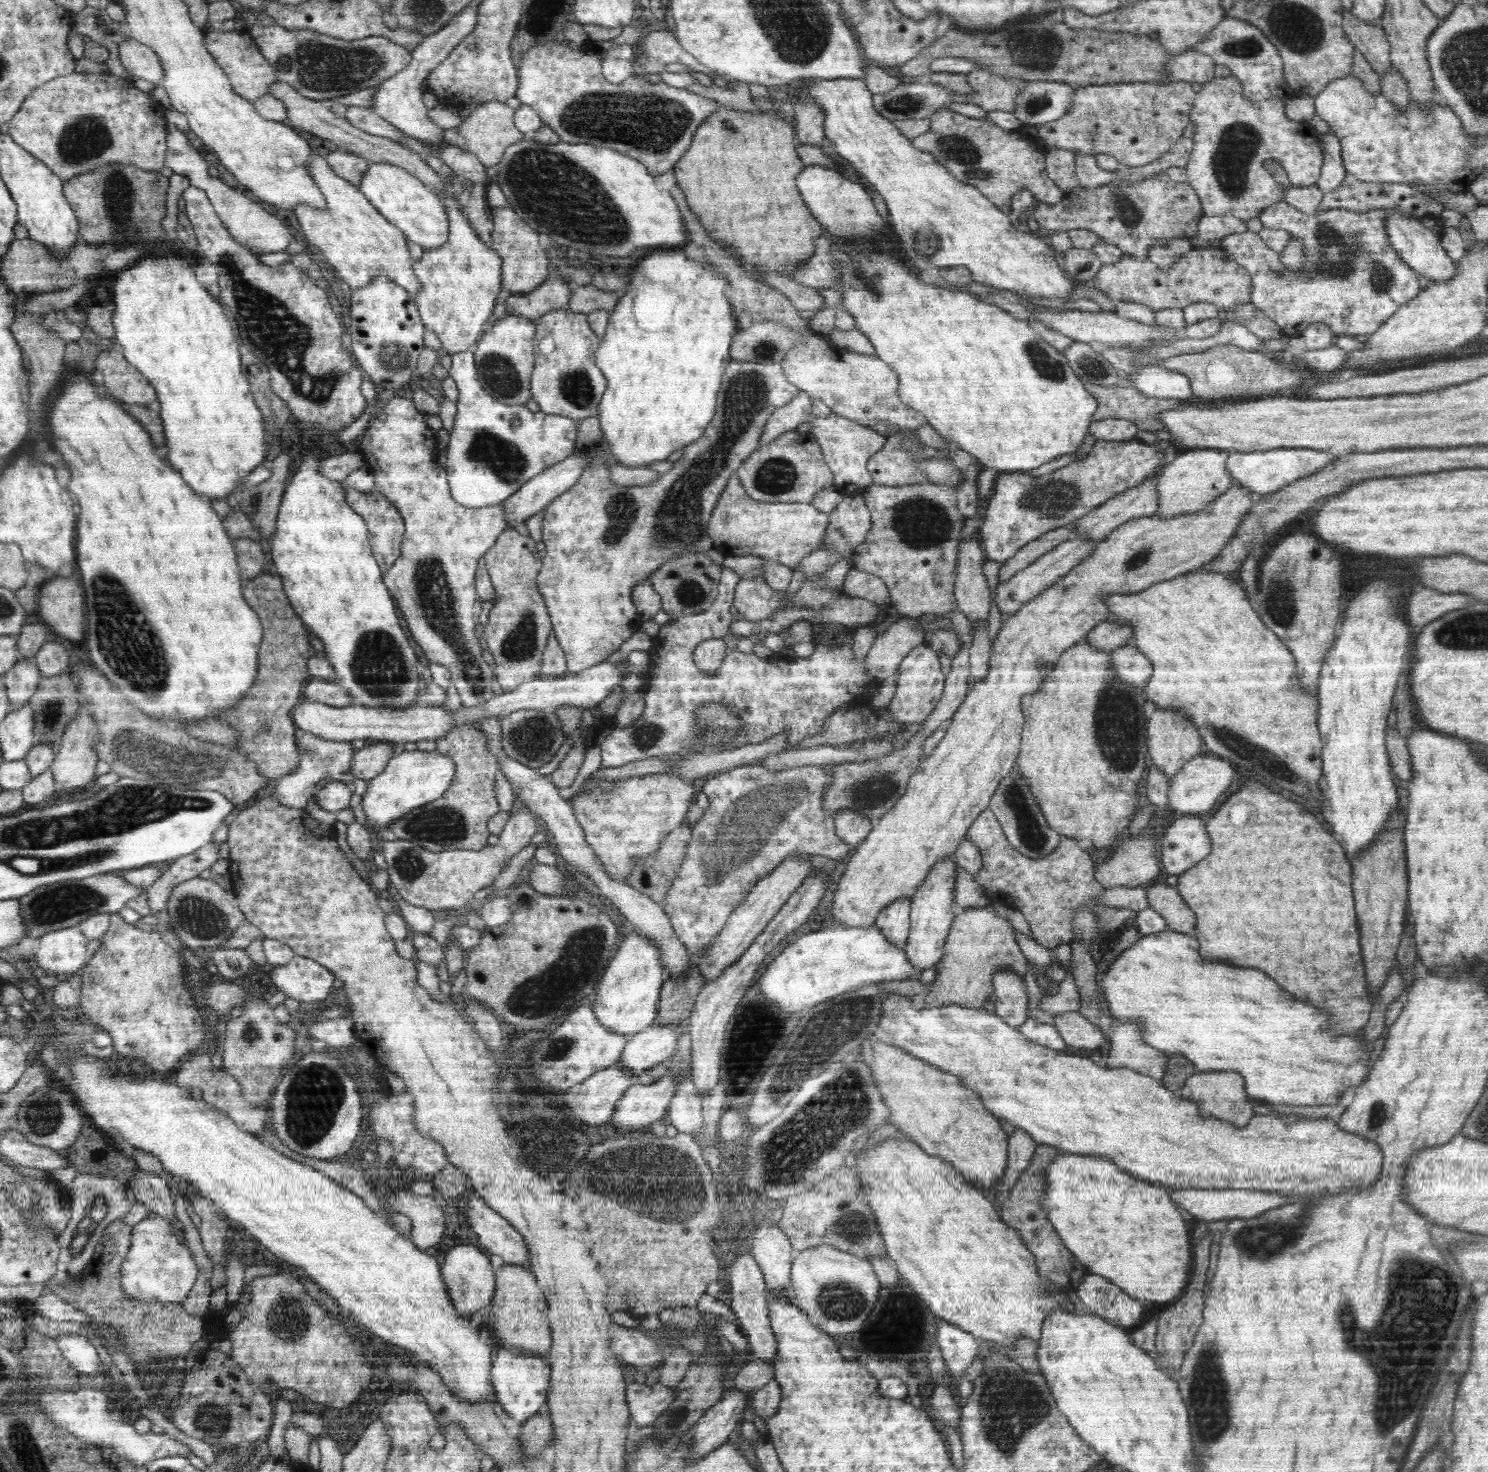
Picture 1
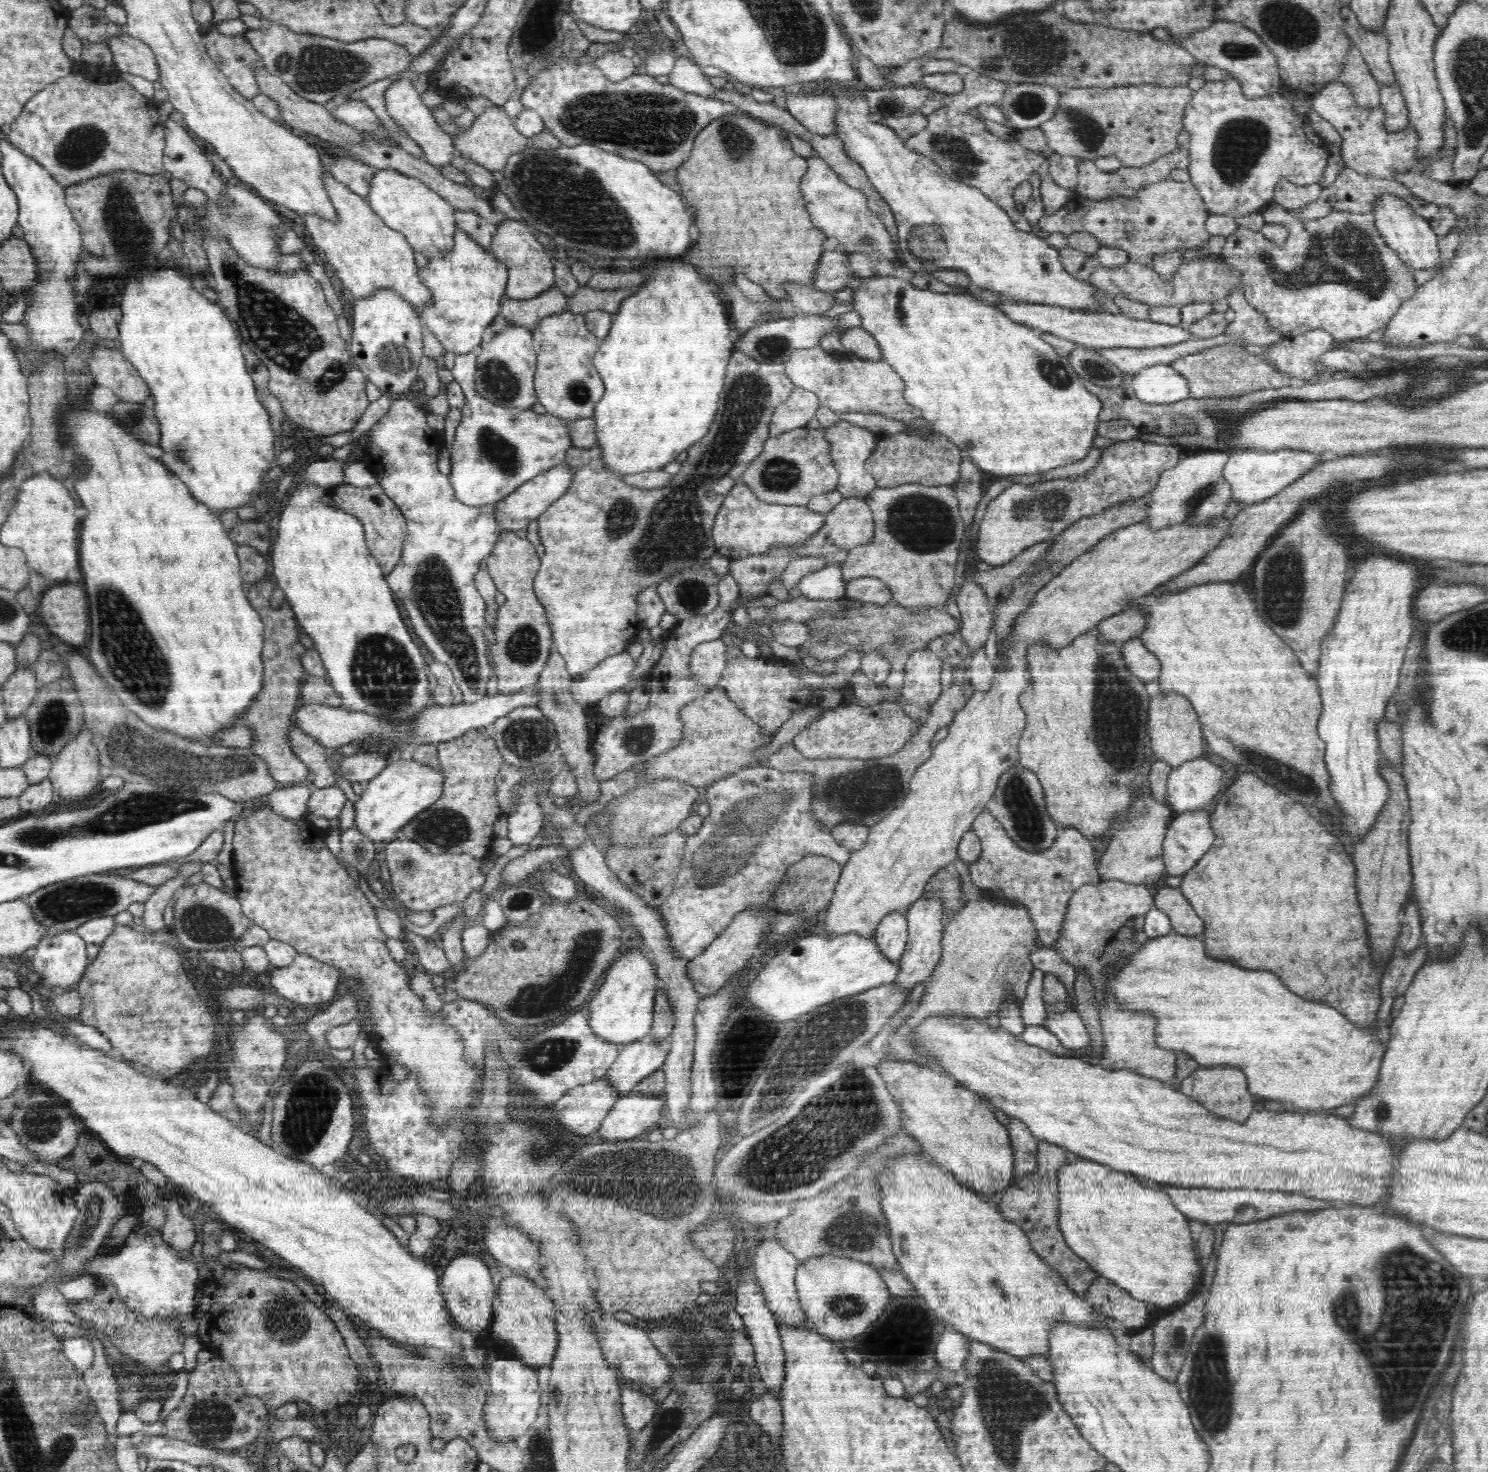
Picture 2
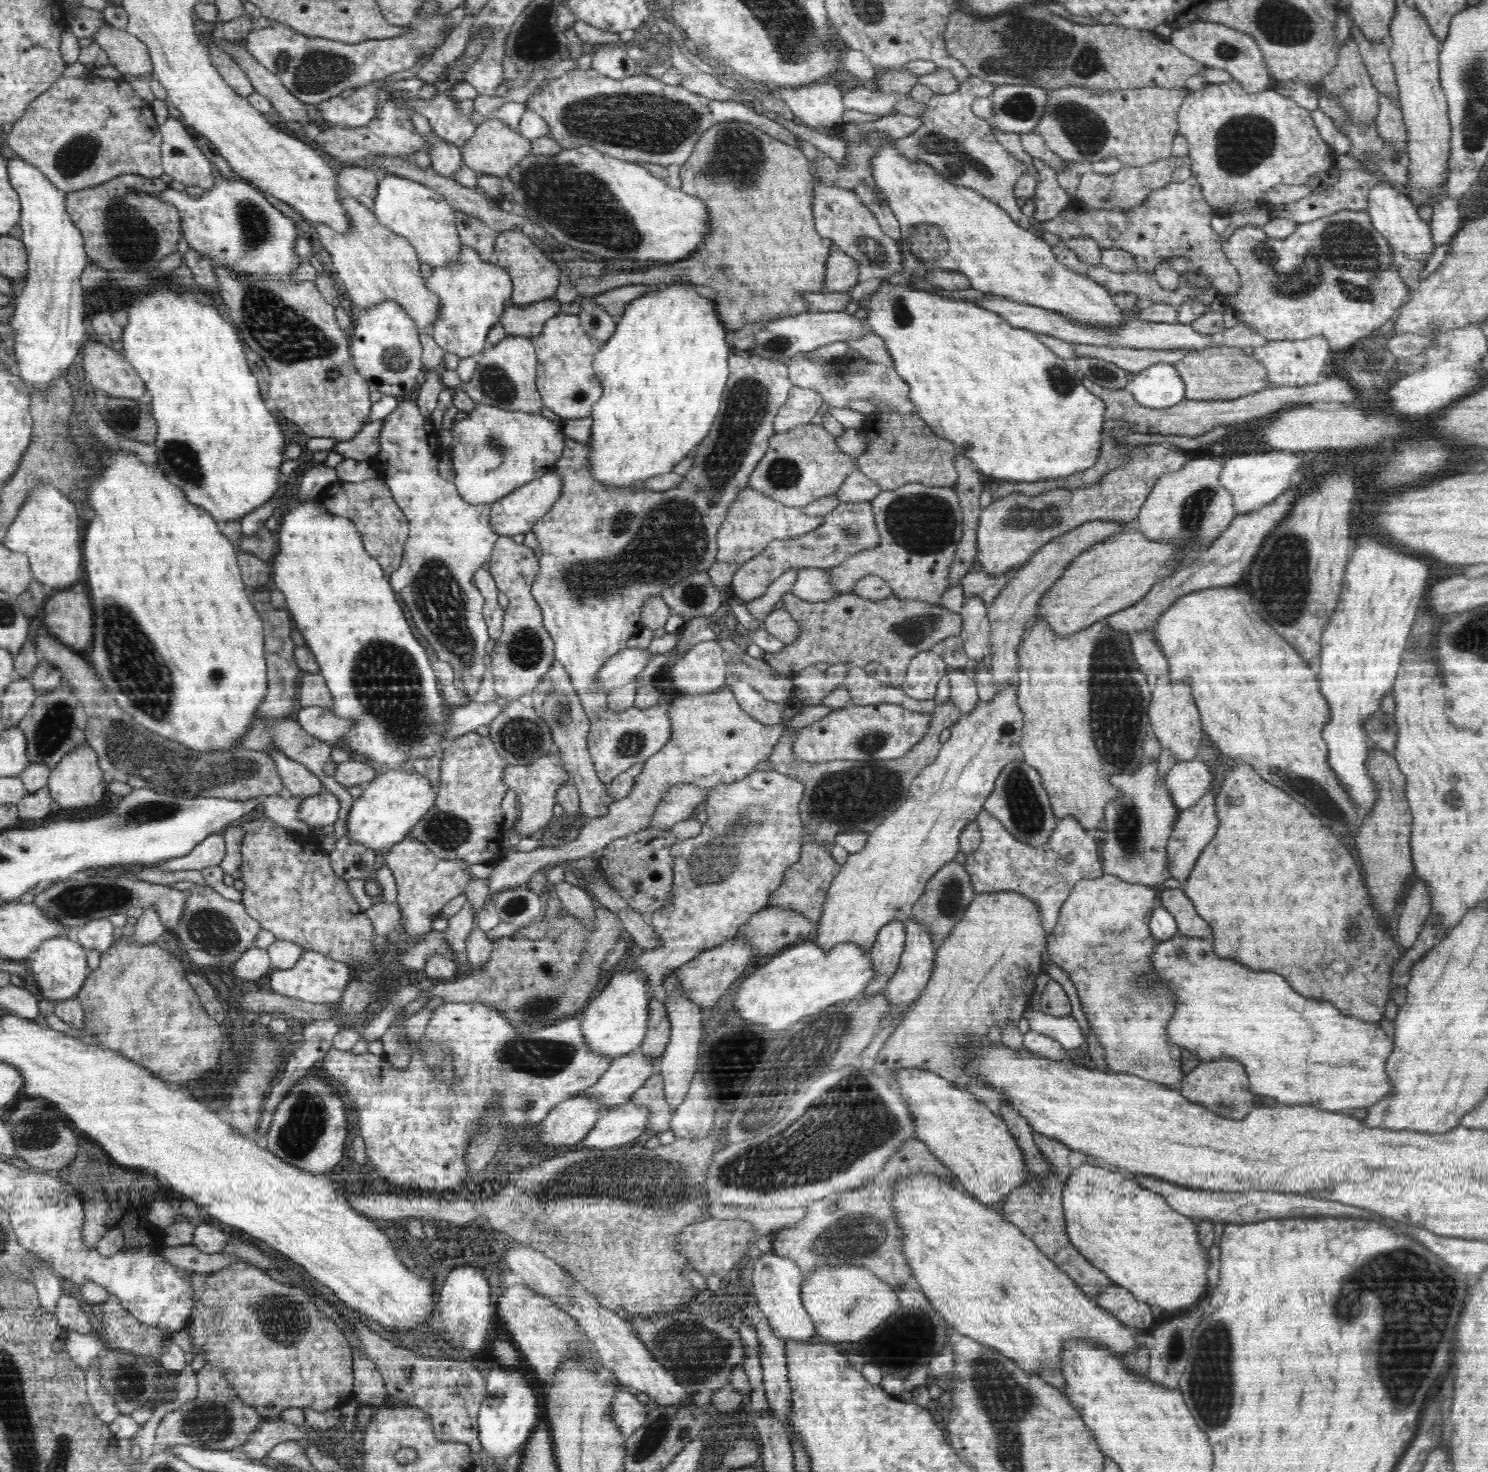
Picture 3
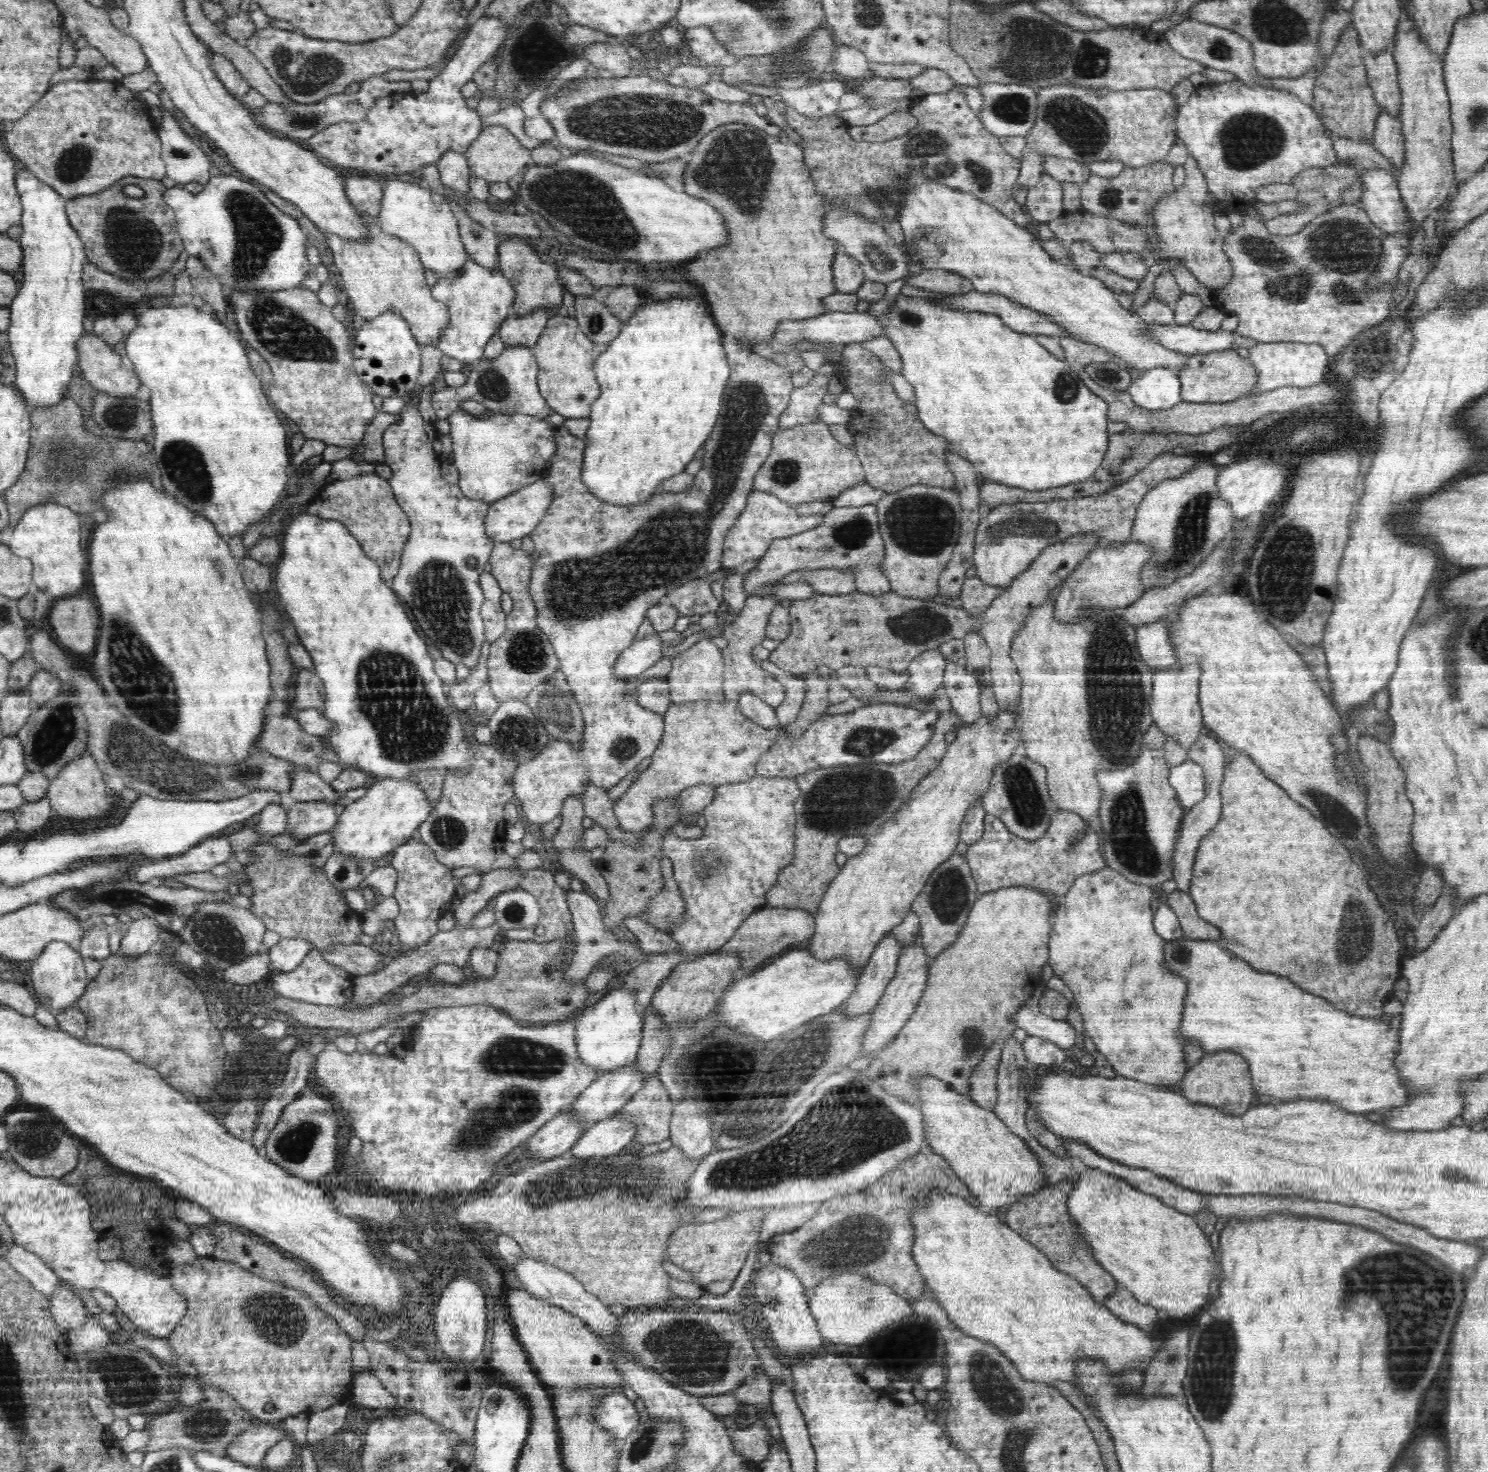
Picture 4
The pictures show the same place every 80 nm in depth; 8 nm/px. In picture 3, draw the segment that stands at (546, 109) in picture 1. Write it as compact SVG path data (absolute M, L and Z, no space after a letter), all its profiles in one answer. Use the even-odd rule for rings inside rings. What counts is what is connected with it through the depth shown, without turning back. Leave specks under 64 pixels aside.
M591 66L587 70L570 69L548 82L542 89L536 89L524 103L527 108L537 112L547 122L548 135L554 141L558 141L562 149L576 150L582 146L592 146L598 152L608 154L618 160L638 160L638 162L648 162L648 164L665 167L670 164L683 165L695 150L698 139L711 126L733 121L753 124L772 138L776 138L777 141L785 142L796 149L800 147L795 134L742 103L733 100L712 100L702 94L686 90L682 85L664 84L659 78L644 76L641 72L640 76L634 75L632 78L616 80L601 75Z

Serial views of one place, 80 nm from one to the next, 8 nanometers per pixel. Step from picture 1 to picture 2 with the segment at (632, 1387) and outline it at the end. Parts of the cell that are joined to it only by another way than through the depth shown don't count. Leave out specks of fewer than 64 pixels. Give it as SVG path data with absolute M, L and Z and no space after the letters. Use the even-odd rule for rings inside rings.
M624 1387L619 1399L619 1412L625 1422L628 1432L640 1431L656 1414L660 1403L650 1395L644 1395L639 1390Z

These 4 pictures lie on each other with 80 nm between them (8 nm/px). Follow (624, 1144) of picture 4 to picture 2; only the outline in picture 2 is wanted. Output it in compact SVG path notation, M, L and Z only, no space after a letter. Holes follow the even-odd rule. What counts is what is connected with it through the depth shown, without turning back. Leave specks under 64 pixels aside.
M630 1091L618 1097L612 1110L598 1126L597 1136L603 1141L623 1141L644 1137L656 1124L665 1104L665 1096L652 1098Z

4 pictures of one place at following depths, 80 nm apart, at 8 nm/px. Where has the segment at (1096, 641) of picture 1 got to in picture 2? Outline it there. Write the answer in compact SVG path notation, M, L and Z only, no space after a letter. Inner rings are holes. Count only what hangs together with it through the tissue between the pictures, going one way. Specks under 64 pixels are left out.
M1128 606L1124 611L1097 624L1100 635L1118 644L1137 638L1146 628L1147 614L1143 608Z

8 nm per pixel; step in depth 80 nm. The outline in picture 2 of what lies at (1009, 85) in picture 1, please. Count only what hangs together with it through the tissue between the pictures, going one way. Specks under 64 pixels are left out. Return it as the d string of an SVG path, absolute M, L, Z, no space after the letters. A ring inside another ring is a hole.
M974 69L962 77L964 90L954 94L954 96L946 95L946 100L944 100L946 106L926 116L927 126L918 134L908 138L905 141L905 148L912 150L913 153L920 153L921 156L928 157L953 181L980 189L980 192L1008 213L1008 216L1020 230L1031 233L1030 223L1023 213L1016 209L1016 202L1013 198L1014 191L1022 182L1030 180L1032 173L1038 174L1040 196L1046 215L1055 213L1059 208L1062 208L1076 192L1056 184L1056 181L1050 176L1046 157L1027 150L1016 139L1003 140L995 136L986 129L980 119L972 118L966 114L970 108L980 106L980 104L989 104L999 108L1001 96L1004 95L1008 83L982 76Z

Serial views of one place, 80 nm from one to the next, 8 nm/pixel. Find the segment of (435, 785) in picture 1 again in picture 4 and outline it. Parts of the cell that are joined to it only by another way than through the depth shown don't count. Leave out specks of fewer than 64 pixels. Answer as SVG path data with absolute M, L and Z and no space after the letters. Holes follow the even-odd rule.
M378 781L366 786L365 794L358 800L349 803L337 816L337 822L332 828L332 844L334 852L339 852L343 858L370 858L377 862L385 854L395 852L400 846L416 837L419 826L432 812L434 802L430 801L420 785L410 781Z

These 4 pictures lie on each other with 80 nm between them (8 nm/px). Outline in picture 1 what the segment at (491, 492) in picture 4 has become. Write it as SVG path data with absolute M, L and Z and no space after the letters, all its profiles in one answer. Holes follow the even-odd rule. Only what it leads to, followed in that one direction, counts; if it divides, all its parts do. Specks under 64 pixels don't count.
M472 345L471 349L464 353L452 355L452 368L449 374L456 383L459 394L455 400L456 420L449 432L445 471L452 499L468 508L482 508L502 504L525 486L531 478L576 451L577 422L541 411L531 412L525 405L506 405L486 394L477 378L474 352L476 352L475 345Z

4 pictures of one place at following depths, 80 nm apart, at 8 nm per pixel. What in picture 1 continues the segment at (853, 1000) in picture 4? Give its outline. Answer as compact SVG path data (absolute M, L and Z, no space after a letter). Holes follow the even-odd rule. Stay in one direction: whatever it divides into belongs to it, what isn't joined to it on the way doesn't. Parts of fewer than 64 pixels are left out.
M900 898L876 917L876 925L892 945L905 946L909 937L911 905L911 898Z

